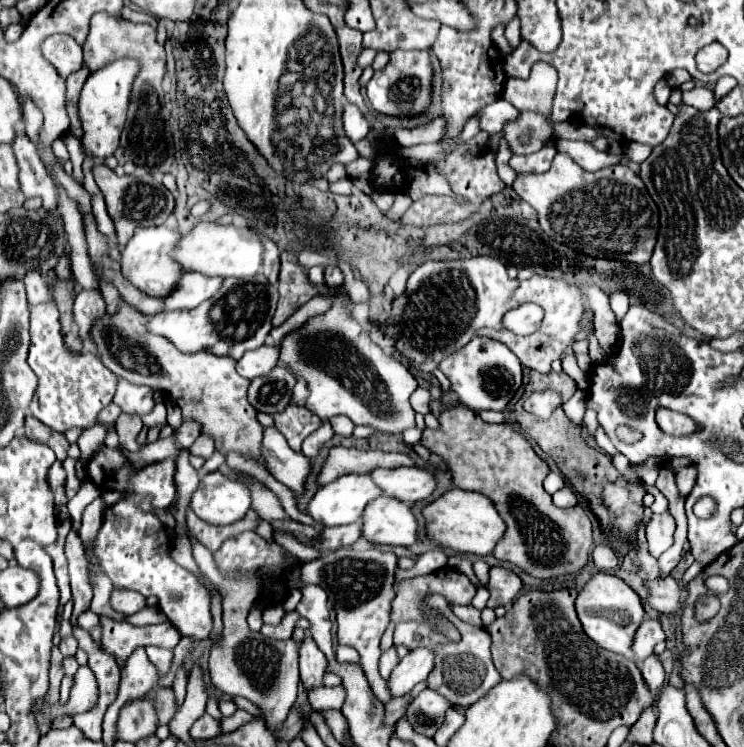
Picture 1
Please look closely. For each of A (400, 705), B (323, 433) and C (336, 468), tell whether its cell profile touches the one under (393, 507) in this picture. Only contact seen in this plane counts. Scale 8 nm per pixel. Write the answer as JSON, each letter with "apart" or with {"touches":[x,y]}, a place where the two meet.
{"A":"apart","B":"apart","C":"apart"}

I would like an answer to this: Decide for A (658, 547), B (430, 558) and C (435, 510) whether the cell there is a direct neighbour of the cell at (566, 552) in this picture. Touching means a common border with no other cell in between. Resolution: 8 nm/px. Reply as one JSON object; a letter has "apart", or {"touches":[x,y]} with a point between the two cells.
{"A":"apart","B":"apart","C":{"touches":[494,509]}}

